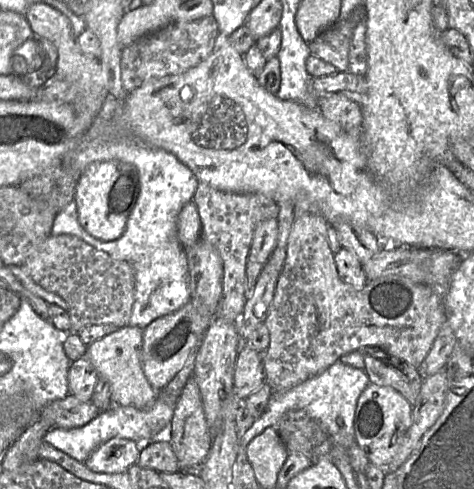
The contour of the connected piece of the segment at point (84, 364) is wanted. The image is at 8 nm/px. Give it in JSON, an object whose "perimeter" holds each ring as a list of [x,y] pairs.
{"perimeter":[[[86,355],[73,361],[68,372],[69,394],[81,401],[90,400],[99,376]]]}

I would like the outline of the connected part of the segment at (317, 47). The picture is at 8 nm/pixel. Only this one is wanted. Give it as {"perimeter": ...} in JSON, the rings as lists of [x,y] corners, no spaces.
{"perimeter":[[[365,5],[355,9],[347,20],[340,20],[308,43],[311,54],[335,66],[339,72],[347,72],[349,49],[357,24],[365,17]]]}

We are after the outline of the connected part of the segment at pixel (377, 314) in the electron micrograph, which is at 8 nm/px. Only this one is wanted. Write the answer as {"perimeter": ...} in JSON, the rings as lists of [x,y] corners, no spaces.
{"perimeter":[[[304,212],[297,213],[295,215],[286,247],[284,266],[278,279],[269,315],[264,322],[270,334],[270,343],[268,349],[265,351],[265,353],[263,353],[265,383],[271,387],[273,394],[285,392],[305,382],[306,380],[325,371],[327,368],[337,362],[343,355],[355,350],[361,350],[366,347],[380,348],[391,356],[401,359],[419,370],[427,354],[431,350],[439,331],[447,323],[447,314],[442,297],[427,284],[415,283],[405,277],[385,276],[368,282],[362,290],[357,291],[344,283],[337,271],[335,255],[329,247],[327,238],[328,229],[328,222],[319,213]]]}

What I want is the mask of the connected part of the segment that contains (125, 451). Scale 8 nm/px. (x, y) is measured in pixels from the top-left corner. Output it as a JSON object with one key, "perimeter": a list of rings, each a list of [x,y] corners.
{"perimeter":[[[115,436],[93,450],[84,464],[93,472],[123,472],[136,464],[141,445],[133,440]]]}

